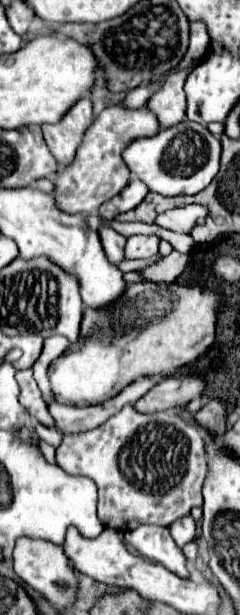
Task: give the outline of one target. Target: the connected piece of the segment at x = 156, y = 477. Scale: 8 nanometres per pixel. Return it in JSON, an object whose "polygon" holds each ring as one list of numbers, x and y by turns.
{"polygon":[[126,405,118,417,110,417,104,425,96,427,94,431,82,431,82,433,64,433,62,435,62,443,58,445,56,449,56,463,66,471,66,473,74,473,74,475,86,475,90,479,94,479,94,483,98,485,98,519,104,527,110,527,110,529,118,529,118,531,128,531,128,529,134,529,138,525,162,525,162,527,168,527,170,523,174,523,176,519,184,517,184,515,190,515,190,509,192,507,200,507,200,489,202,489,202,483,204,483,204,477,208,473,208,467,206,467,206,453,204,453,204,437,202,437,202,431,194,425,186,425,186,421,182,421,174,411,160,411,160,413,152,413,152,415,146,415,146,413,140,413,136,411,132,405]]}

